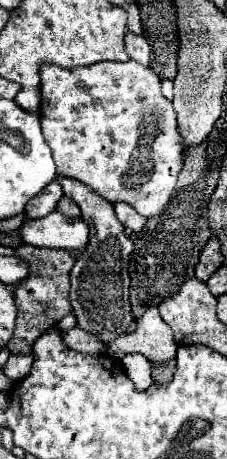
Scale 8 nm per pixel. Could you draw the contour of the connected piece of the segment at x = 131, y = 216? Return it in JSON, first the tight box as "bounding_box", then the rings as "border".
{"bounding_box":[115,203,147,231],"border":[[[115,203],[115,213],[117,213],[117,219],[123,223],[123,227],[127,227],[129,231],[141,231],[147,221],[127,203]]]}

